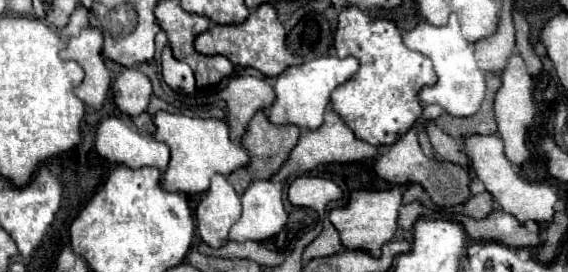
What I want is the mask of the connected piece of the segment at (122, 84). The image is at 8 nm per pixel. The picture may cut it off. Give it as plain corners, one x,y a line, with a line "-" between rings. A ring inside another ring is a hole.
123,69
121,75
111,85
113,101
117,109
129,117
141,115
153,95
151,81
139,69

